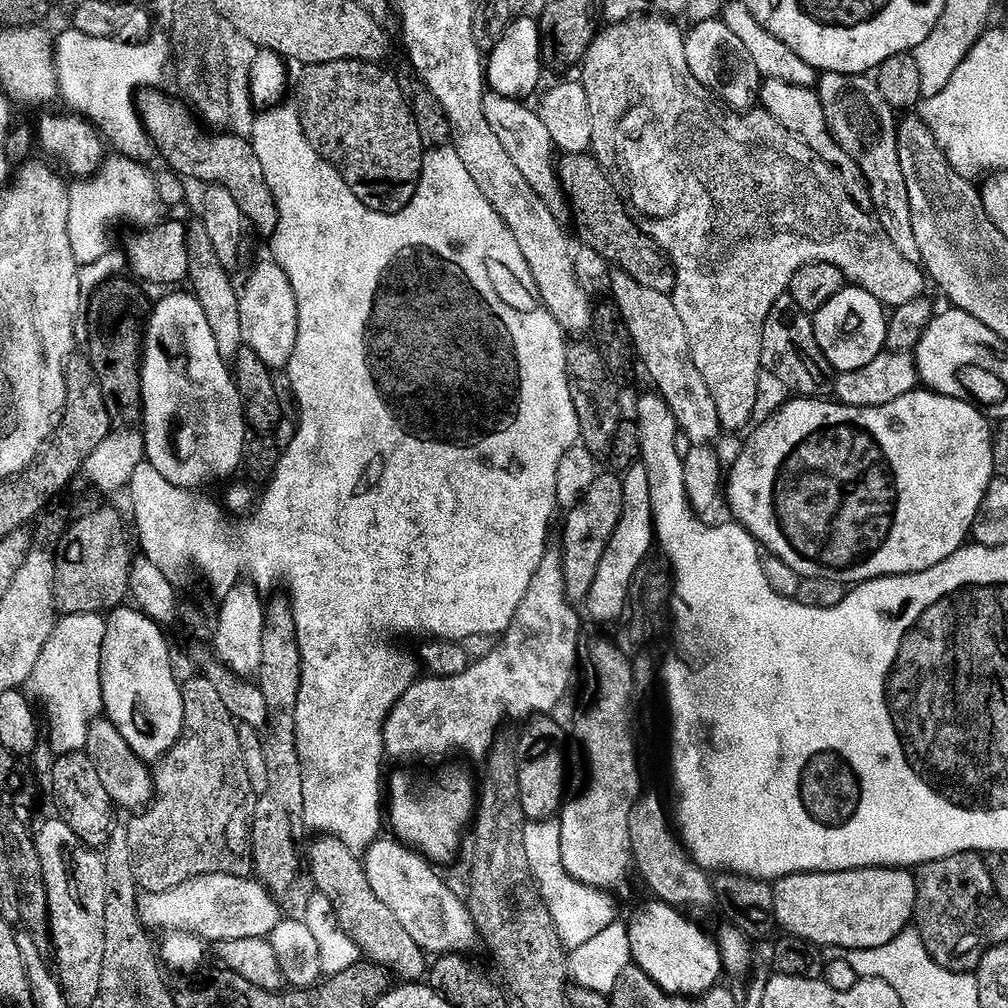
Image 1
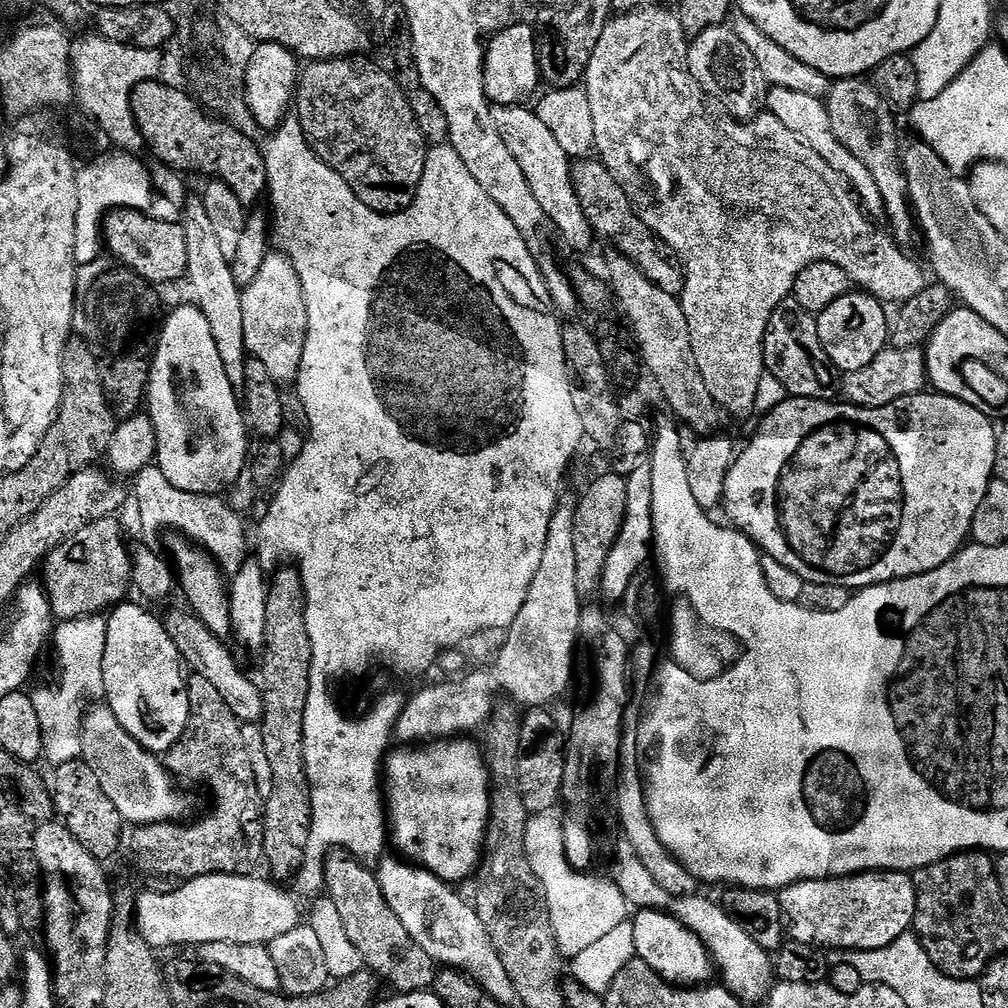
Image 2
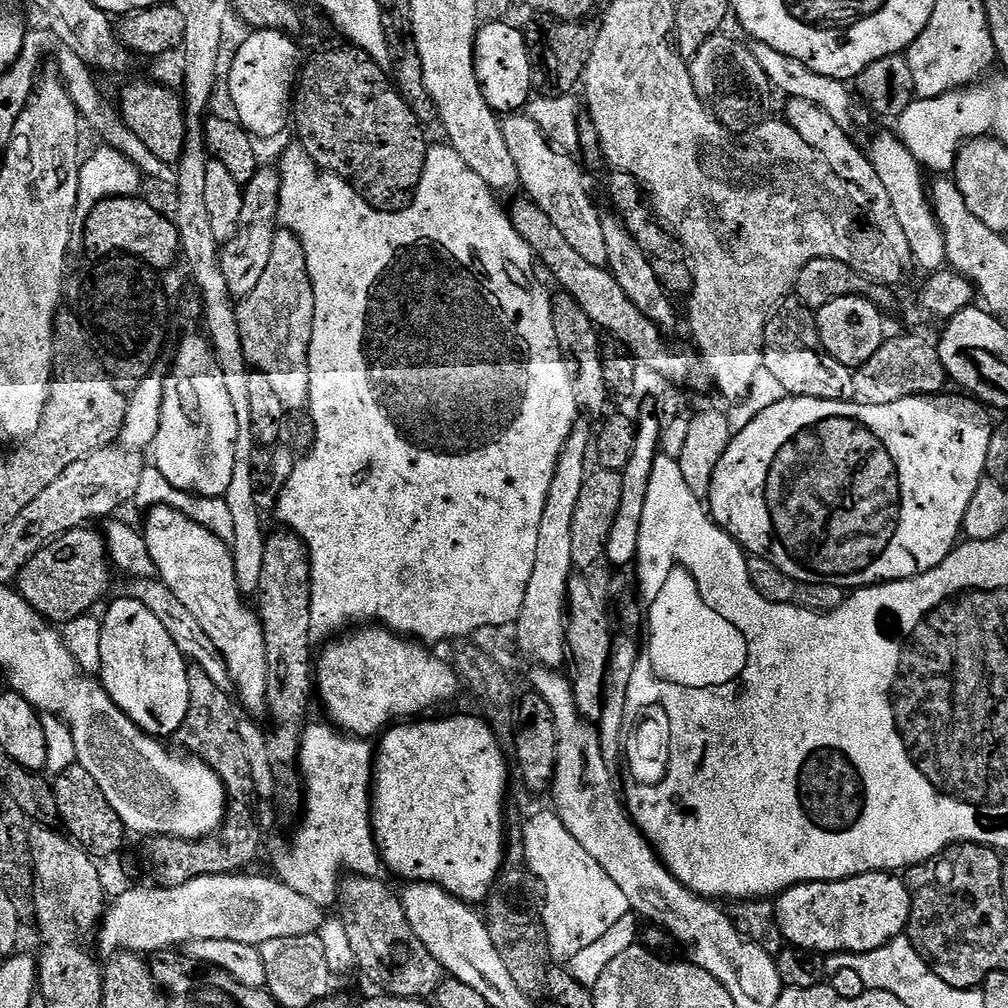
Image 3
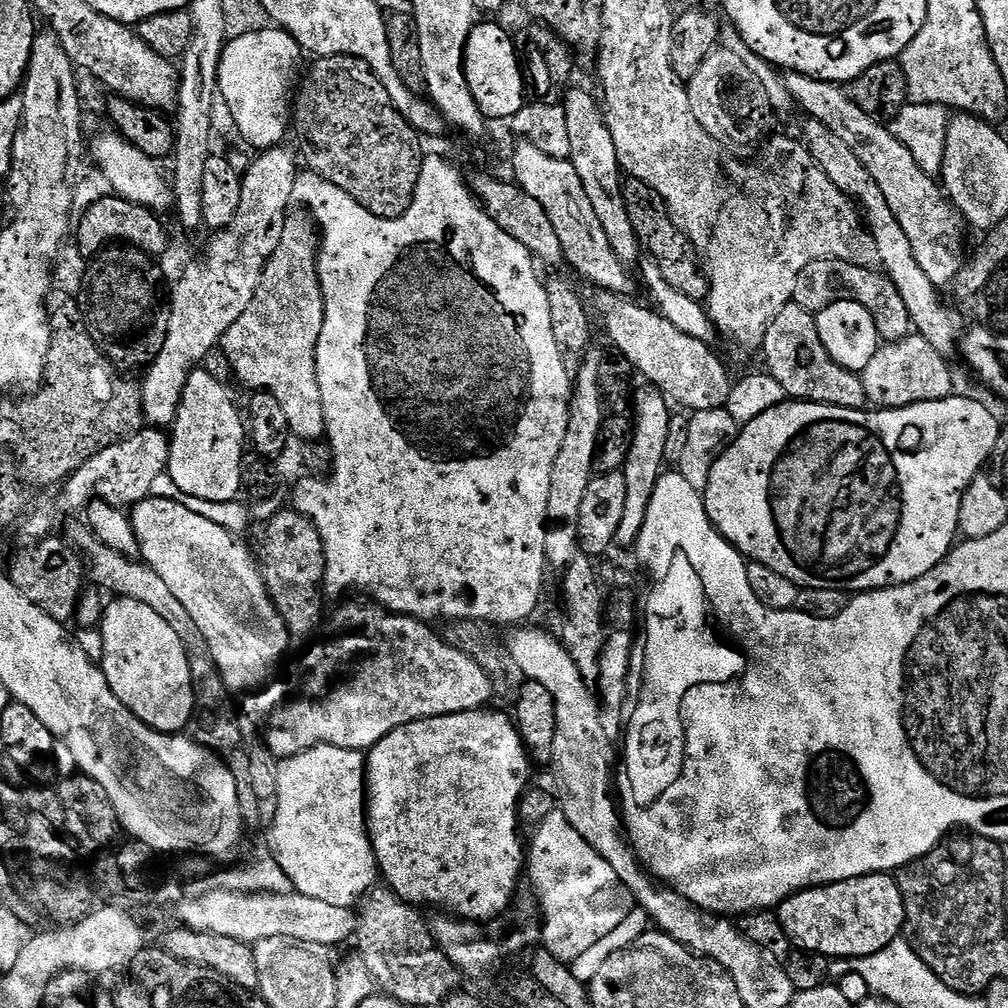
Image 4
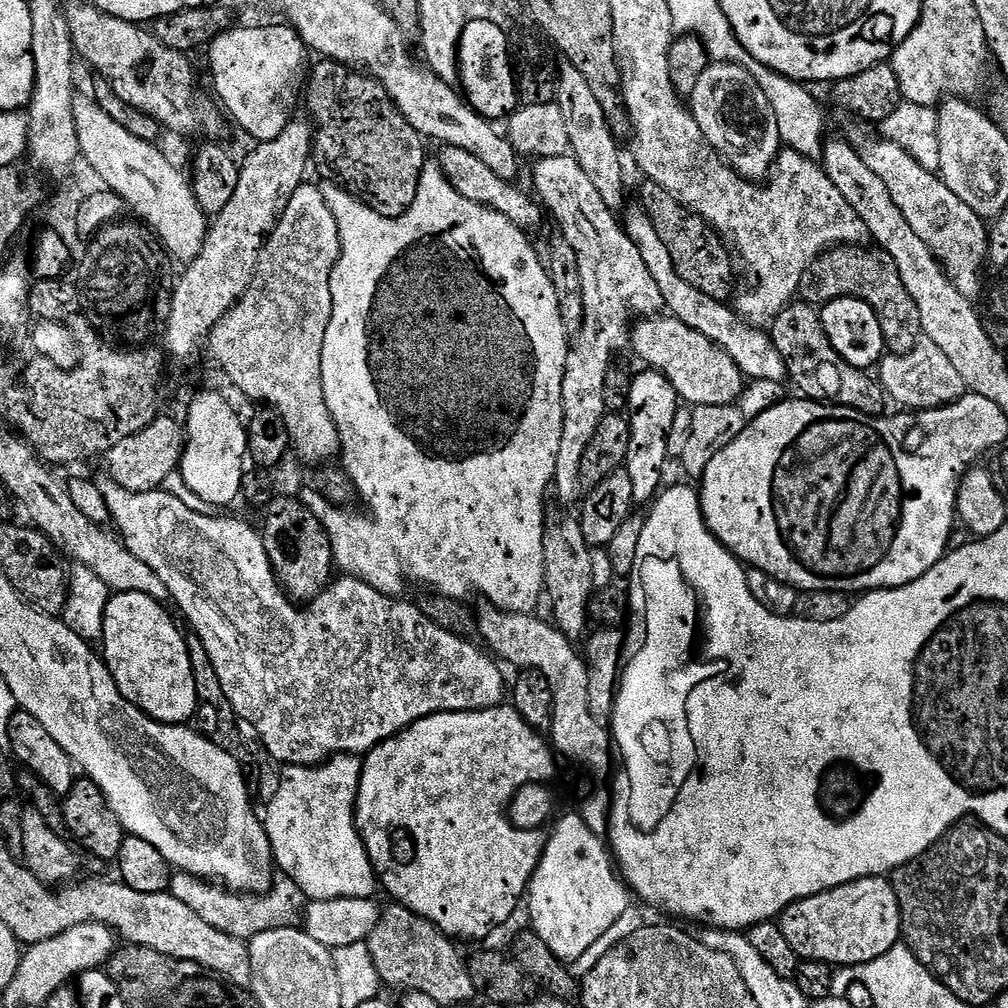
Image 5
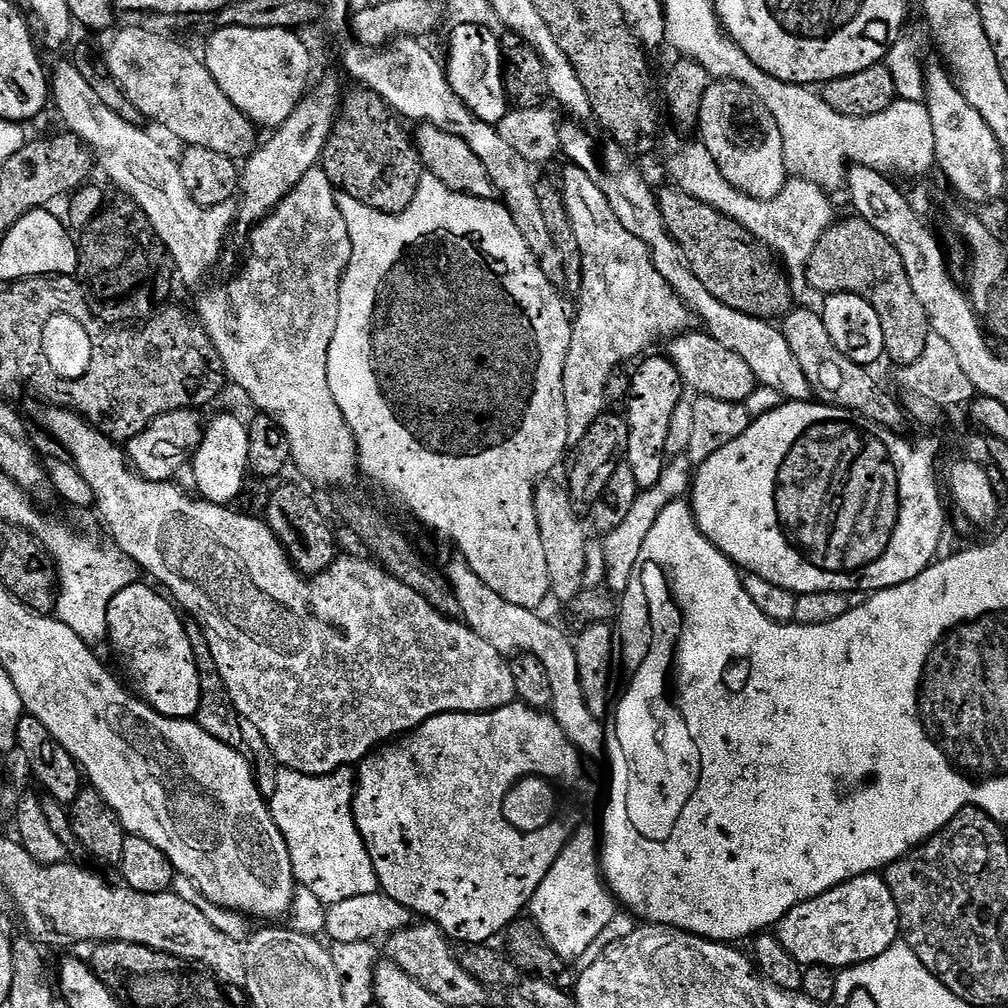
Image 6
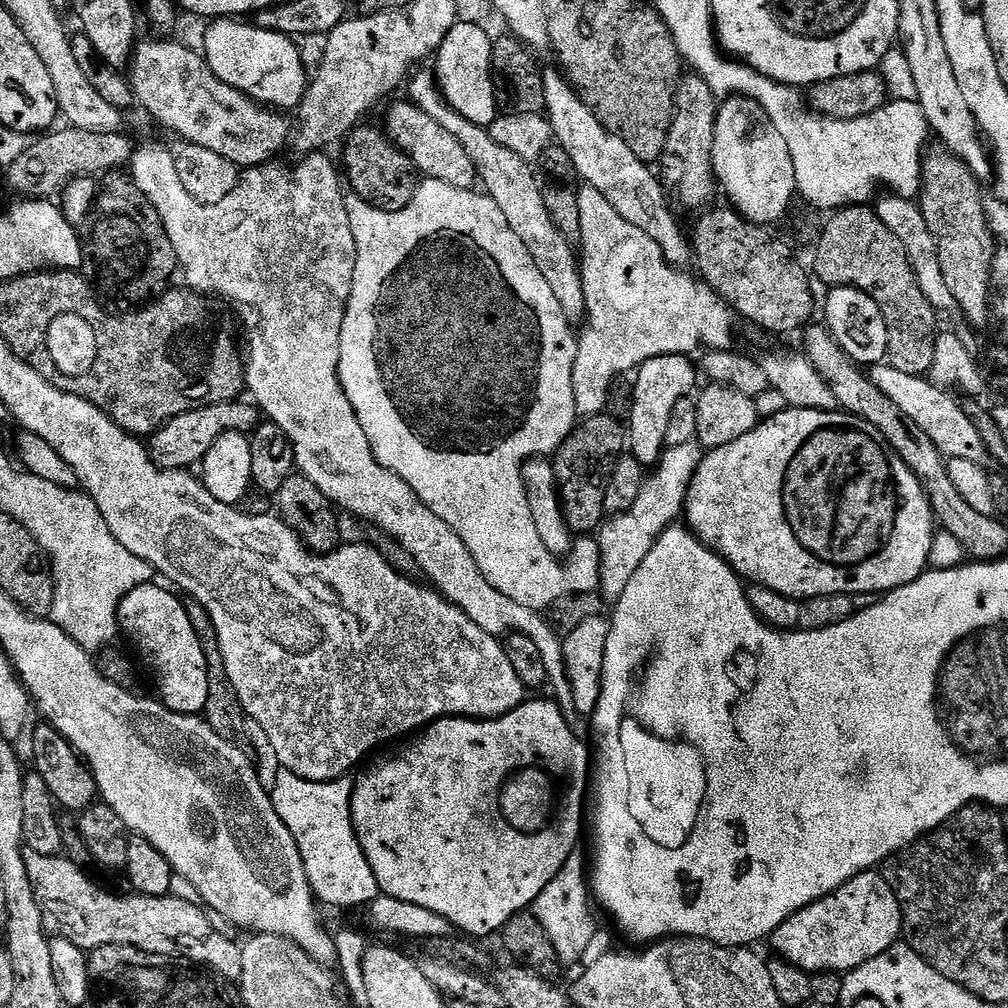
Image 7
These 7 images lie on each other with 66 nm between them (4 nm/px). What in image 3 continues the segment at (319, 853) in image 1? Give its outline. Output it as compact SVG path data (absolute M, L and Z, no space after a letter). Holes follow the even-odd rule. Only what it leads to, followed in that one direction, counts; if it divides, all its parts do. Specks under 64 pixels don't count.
M351 874L345 875L340 881L338 919L346 926L346 938L350 938L350 950L354 950L359 971L364 971L380 987L377 989L389 996L401 996L407 1000L435 997L436 988L445 979L446 973L434 954L430 954L430 950L426 950L426 946L422 946L414 934L397 893L392 893L382 881L380 878Z

